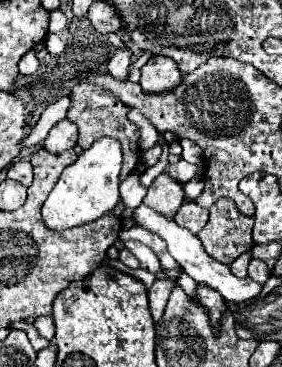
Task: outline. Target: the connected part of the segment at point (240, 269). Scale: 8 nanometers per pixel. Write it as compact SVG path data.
M244 252L238 260L234 260L232 264L230 264L230 270L238 276L238 278L244 278L244 276L248 276L246 274L246 270L248 270L248 262L252 260L252 254L250 252Z

